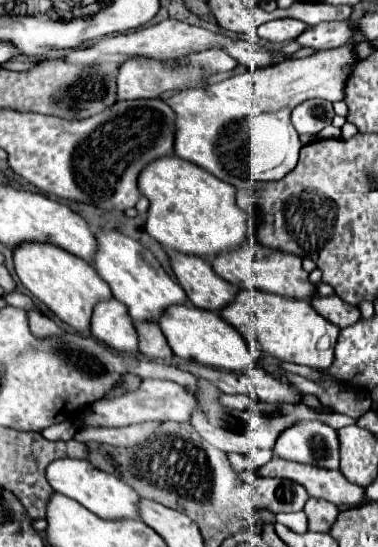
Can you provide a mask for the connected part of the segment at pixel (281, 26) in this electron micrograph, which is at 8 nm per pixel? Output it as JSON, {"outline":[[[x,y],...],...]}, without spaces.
{"outline":[[[275,19],[267,21],[259,27],[259,37],[273,43],[293,41],[295,35],[301,35],[307,29],[305,23],[299,23],[297,19]]]}

